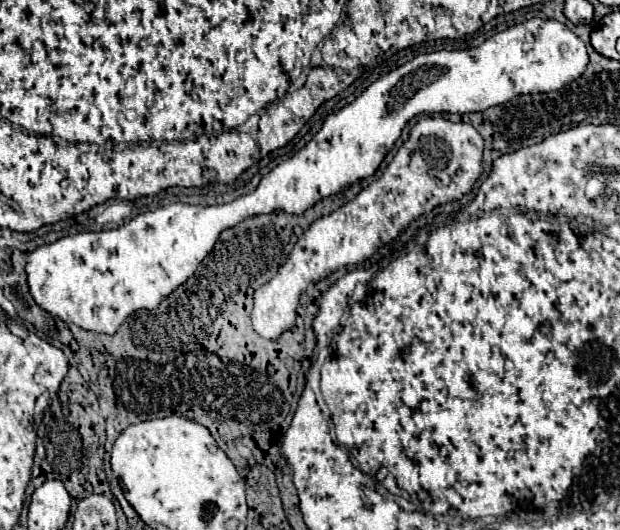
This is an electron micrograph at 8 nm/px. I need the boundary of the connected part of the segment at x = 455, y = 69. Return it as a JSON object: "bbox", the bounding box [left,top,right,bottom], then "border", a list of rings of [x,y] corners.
{"bbox":[26,17,588,335],"border":[[[536,17],[520,25],[514,25],[502,33],[496,33],[492,39],[484,41],[480,47],[474,49],[436,51],[436,53],[418,55],[412,61],[404,63],[402,67],[396,67],[388,75],[374,81],[354,103],[346,105],[338,113],[328,115],[322,129],[312,137],[312,141],[304,149],[300,149],[294,157],[280,163],[266,177],[262,177],[260,185],[252,193],[238,197],[226,205],[212,205],[212,207],[172,203],[150,213],[140,213],[130,223],[118,229],[100,231],[100,233],[78,233],[62,237],[56,243],[38,247],[34,253],[30,253],[26,265],[30,293],[34,301],[50,315],[66,323],[74,323],[86,331],[114,335],[130,313],[138,309],[156,309],[174,289],[186,283],[194,275],[206,253],[210,253],[214,241],[224,229],[230,229],[248,217],[274,213],[274,211],[302,215],[320,199],[336,195],[348,189],[350,185],[360,183],[366,177],[372,177],[378,165],[384,161],[386,153],[400,139],[402,129],[412,117],[422,113],[486,111],[488,107],[506,103],[516,95],[556,91],[566,83],[578,79],[584,73],[586,65],[588,65],[586,47],[566,25],[554,19],[536,19]]]}

